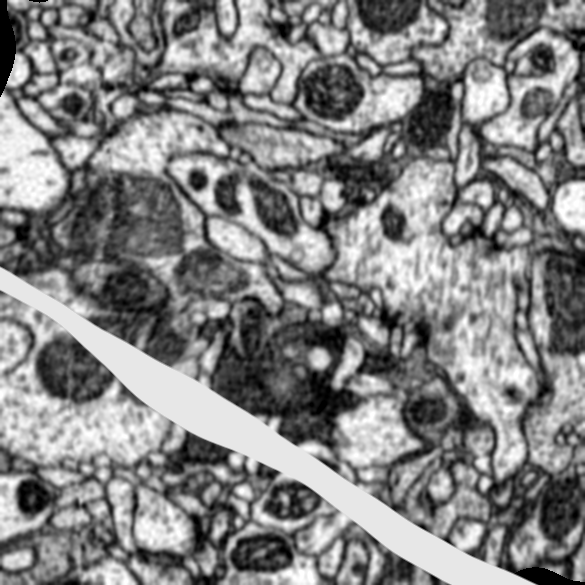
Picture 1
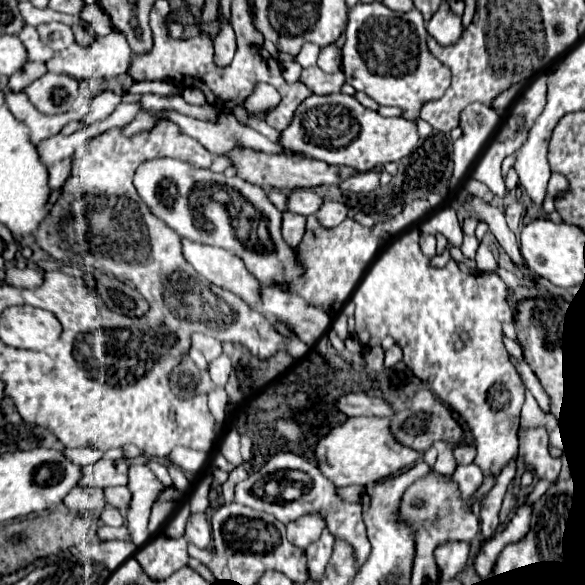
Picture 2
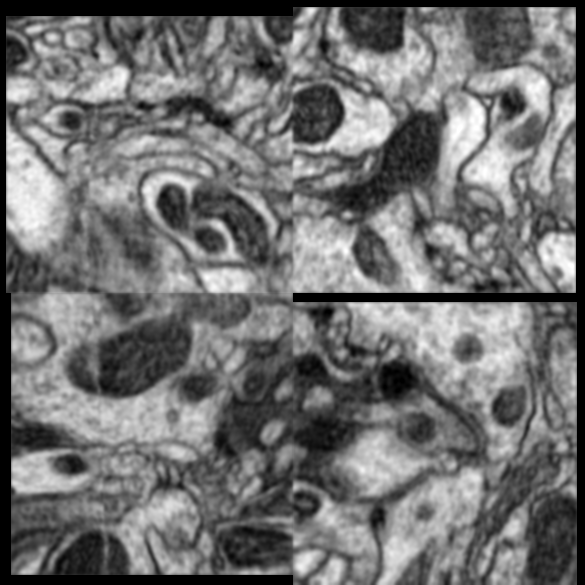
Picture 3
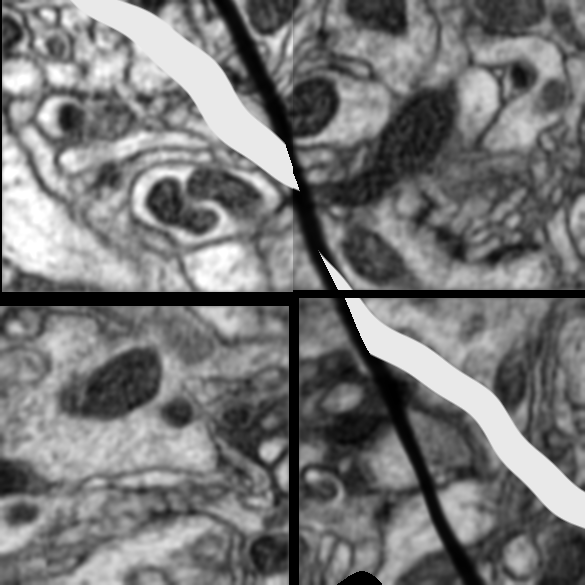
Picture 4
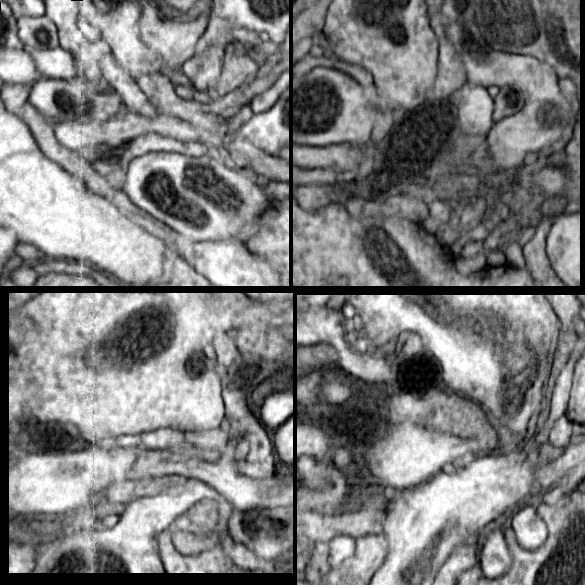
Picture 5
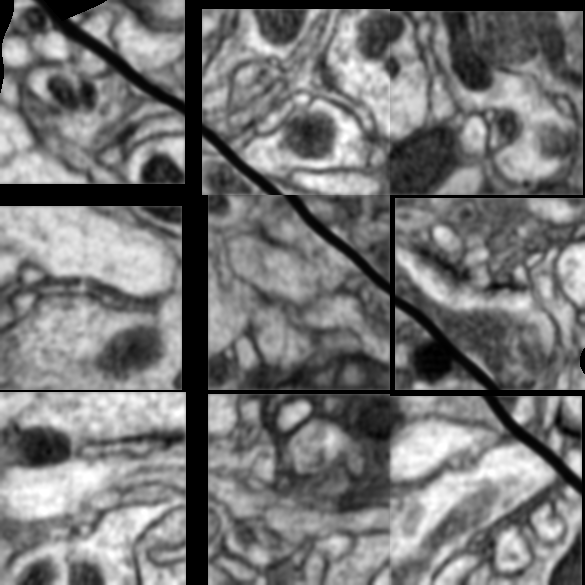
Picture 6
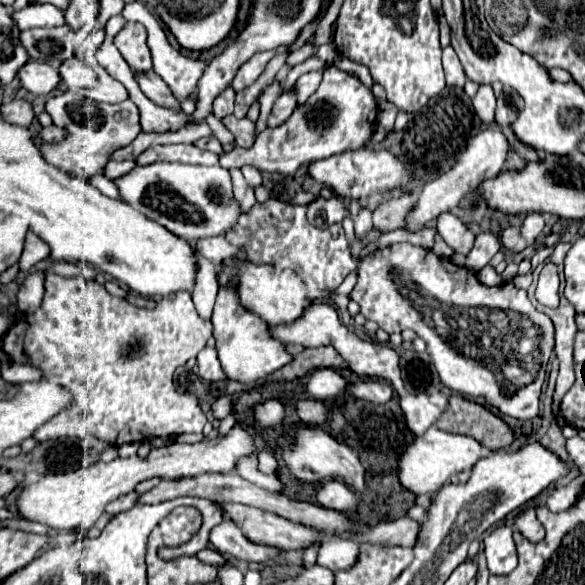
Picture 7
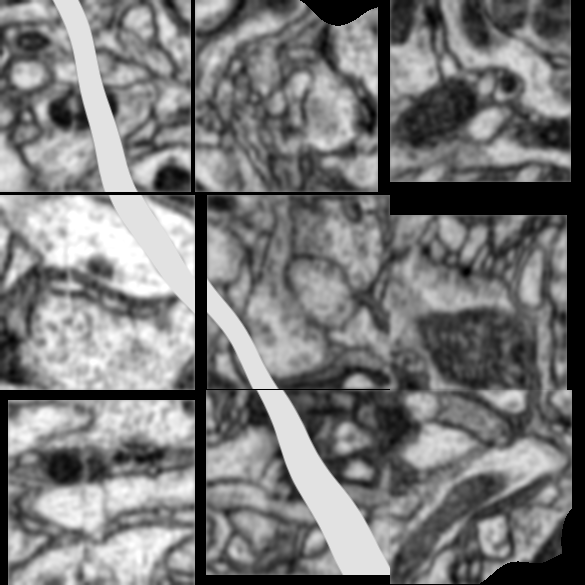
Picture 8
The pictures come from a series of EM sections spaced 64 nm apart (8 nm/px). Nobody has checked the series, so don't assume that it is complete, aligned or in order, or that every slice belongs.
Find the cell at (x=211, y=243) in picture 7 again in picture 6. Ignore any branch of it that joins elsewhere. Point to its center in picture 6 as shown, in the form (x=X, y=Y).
(x=245, y=227)

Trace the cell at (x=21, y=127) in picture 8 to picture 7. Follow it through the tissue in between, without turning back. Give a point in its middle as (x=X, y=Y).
(x=50, y=134)

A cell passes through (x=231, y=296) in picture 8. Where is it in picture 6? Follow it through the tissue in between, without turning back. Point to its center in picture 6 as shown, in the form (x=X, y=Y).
(x=212, y=239)

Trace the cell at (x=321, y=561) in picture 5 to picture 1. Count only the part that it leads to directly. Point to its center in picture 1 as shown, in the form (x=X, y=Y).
(x=313, y=540)

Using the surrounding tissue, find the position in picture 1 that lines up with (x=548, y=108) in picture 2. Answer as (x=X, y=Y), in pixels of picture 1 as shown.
(x=579, y=81)

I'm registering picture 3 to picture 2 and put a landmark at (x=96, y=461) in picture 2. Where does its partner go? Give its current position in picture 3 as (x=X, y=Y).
(x=104, y=456)

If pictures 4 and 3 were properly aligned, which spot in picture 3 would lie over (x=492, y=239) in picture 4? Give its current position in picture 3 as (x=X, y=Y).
(x=473, y=269)

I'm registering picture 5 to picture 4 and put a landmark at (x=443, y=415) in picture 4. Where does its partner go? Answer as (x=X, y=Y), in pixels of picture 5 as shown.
(x=464, y=401)

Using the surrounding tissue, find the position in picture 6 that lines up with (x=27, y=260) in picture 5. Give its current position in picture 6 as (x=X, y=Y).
(x=28, y=283)

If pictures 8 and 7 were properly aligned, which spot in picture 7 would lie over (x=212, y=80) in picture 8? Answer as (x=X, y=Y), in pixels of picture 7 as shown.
(x=211, y=102)

